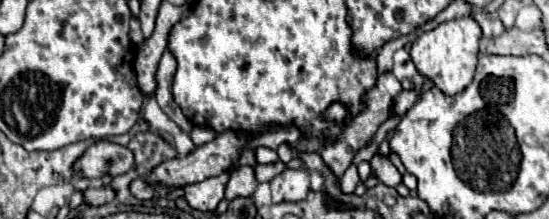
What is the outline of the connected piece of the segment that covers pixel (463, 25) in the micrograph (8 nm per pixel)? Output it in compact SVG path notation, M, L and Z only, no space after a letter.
M460 17L452 21L444 21L438 27L424 31L410 49L412 61L418 67L418 71L432 79L438 89L442 89L446 95L456 95L462 89L466 89L472 83L476 61L478 61L478 43L482 37L480 25L470 17Z

